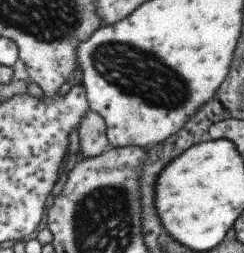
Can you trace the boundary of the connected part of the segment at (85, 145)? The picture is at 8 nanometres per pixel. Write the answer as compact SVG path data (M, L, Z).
M88 111L78 127L81 157L96 157L111 148L107 138L107 127L103 117L95 111Z

